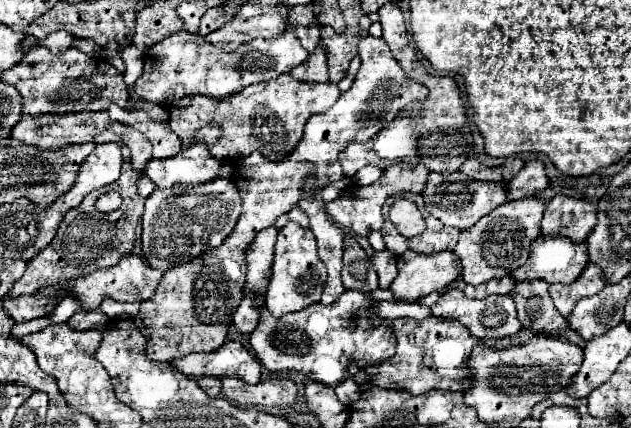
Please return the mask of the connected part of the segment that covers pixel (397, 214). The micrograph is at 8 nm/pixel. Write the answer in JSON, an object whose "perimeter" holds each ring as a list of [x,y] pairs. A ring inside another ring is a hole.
{"perimeter":[[[407,198],[395,200],[395,204],[389,210],[389,220],[395,224],[397,232],[405,238],[417,236],[425,228],[425,220],[423,220],[419,208]]]}

